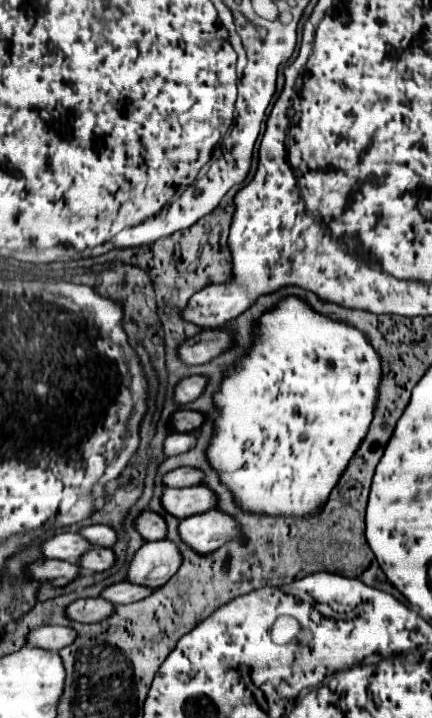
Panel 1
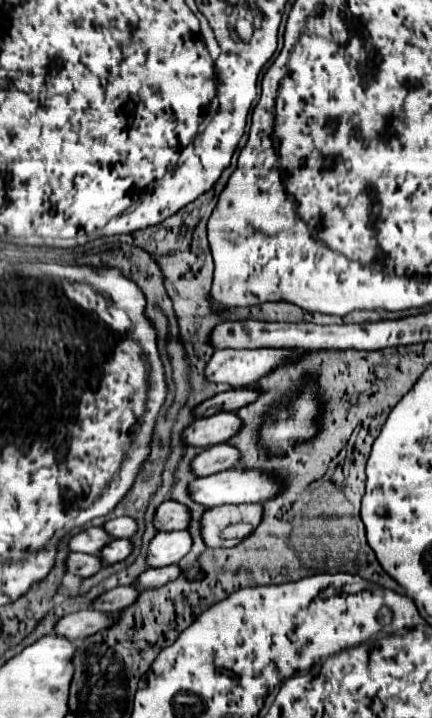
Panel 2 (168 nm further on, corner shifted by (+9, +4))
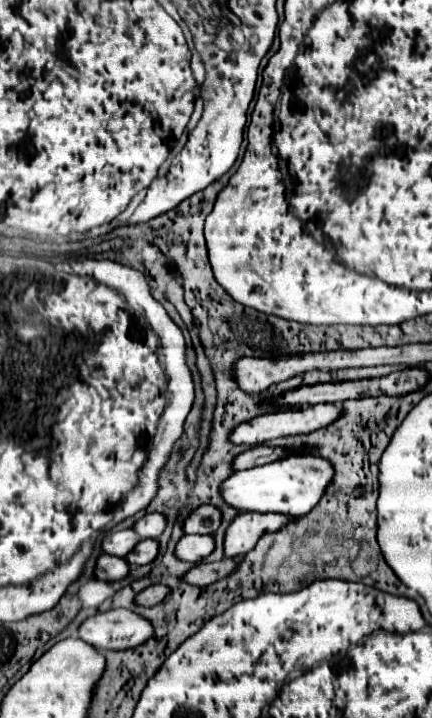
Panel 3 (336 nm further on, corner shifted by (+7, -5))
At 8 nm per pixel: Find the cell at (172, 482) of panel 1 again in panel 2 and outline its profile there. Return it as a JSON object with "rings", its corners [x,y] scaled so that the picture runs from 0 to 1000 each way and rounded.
{"rings":[[[521,616],[521,618],[498,618],[475,624],[447,643],[442,652],[451,657],[451,663],[484,663],[484,660],[502,660],[516,657],[525,652],[539,652],[558,638],[558,630]]]}

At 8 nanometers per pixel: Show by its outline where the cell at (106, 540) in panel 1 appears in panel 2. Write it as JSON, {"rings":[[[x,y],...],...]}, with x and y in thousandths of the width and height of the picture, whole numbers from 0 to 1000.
{"rings":[[[299,719],[285,721],[262,721],[238,733],[262,749],[303,749],[317,741],[317,727]]]}

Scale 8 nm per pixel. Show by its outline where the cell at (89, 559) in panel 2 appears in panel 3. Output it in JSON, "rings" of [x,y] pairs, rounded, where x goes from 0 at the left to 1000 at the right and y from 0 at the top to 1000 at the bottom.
{"rings":[[[234,773],[220,784],[220,804],[234,809],[275,809],[294,801],[299,787],[285,776],[262,773]]]}

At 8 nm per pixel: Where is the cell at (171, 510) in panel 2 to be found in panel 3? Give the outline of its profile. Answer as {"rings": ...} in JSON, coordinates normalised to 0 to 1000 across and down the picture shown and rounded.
{"rings":[[[465,703],[451,712],[442,712],[424,726],[424,742],[442,745],[488,745],[512,726],[512,714],[493,703]]]}

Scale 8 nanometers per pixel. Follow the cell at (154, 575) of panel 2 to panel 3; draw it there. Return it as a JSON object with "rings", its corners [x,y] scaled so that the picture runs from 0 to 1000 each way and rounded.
{"rings":[[[563,776],[516,779],[502,784],[461,784],[424,801],[424,809],[438,815],[451,815],[451,818],[479,818],[479,815],[498,812],[502,806],[516,806],[521,801],[530,801],[558,779]]]}

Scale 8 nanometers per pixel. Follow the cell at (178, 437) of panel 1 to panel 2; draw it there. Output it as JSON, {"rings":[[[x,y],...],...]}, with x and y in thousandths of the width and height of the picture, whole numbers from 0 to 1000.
{"rings":[[[502,574],[493,579],[451,585],[424,602],[424,613],[433,618],[479,624],[479,621],[535,613],[553,602],[558,593],[563,593],[563,588],[544,574]]]}

